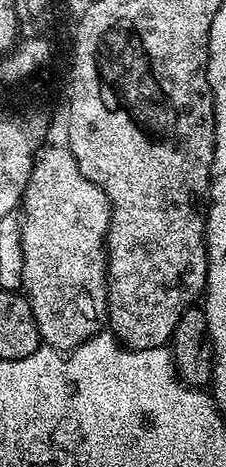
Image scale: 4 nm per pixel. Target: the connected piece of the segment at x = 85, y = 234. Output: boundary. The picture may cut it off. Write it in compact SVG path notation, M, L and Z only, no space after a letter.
M65 144L48 145L35 156L34 170L22 195L20 220L24 271L21 292L32 307L32 315L36 315L41 344L65 351L77 349L85 341L93 341L94 336L103 332L108 325L106 232L110 226L110 201L103 189L92 183L84 171L80 171L76 159Z

